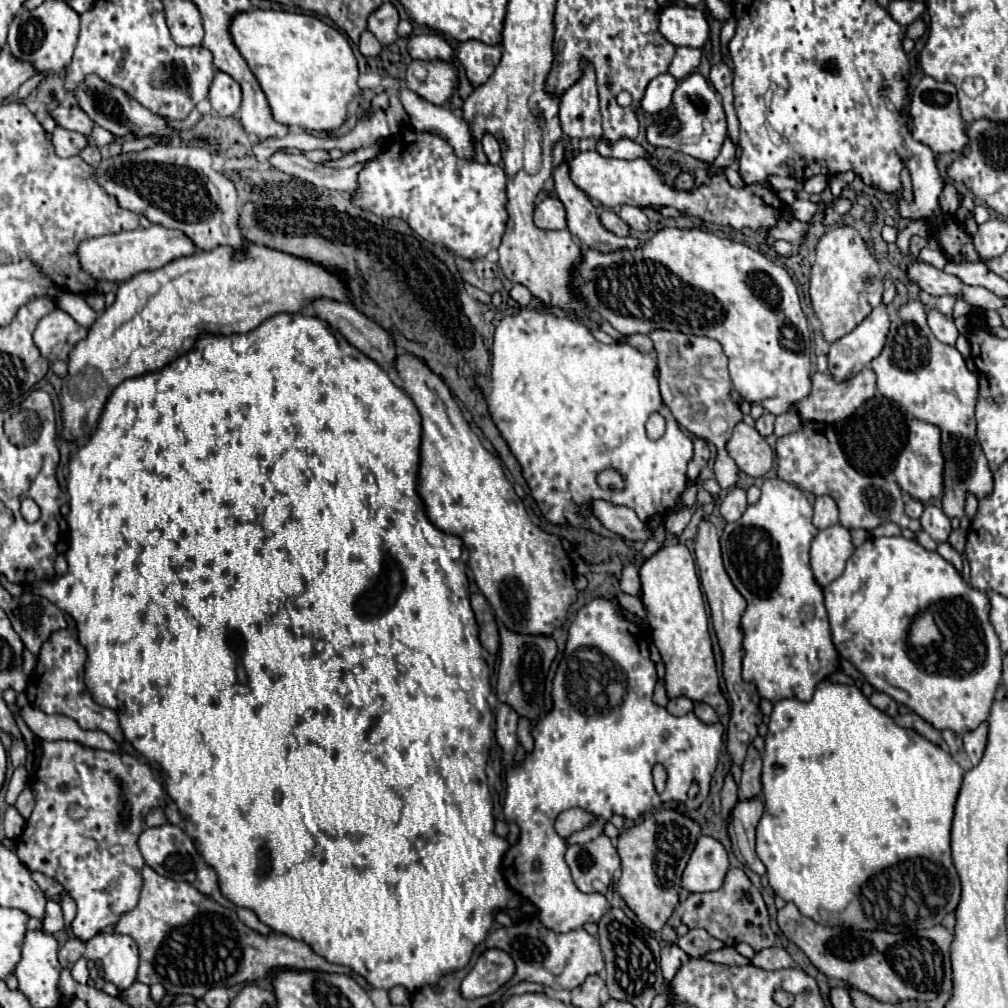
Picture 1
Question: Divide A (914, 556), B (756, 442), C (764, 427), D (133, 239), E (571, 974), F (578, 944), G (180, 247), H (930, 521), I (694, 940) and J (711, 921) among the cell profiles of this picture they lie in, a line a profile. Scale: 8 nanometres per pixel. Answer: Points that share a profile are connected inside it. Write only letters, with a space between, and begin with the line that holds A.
A
B
C
D G
E F
H
I
J

